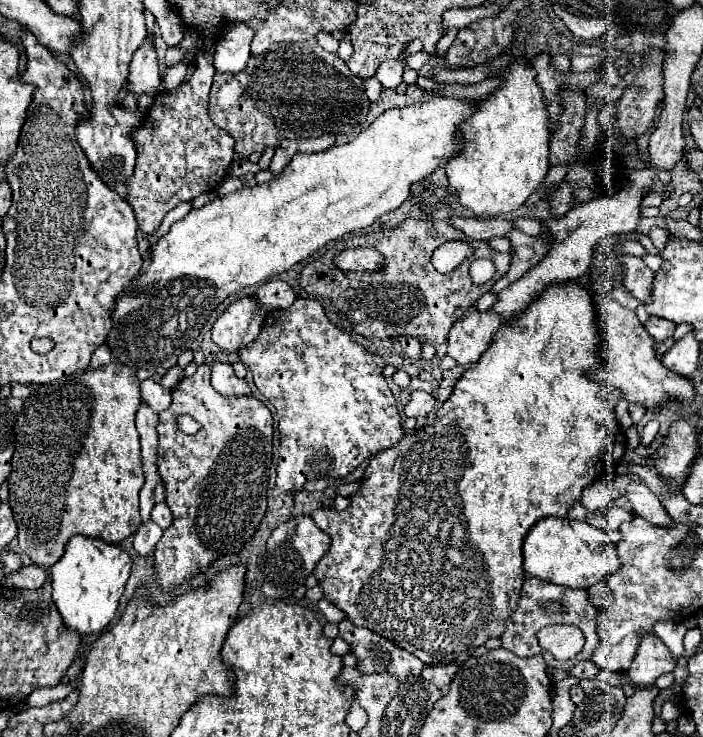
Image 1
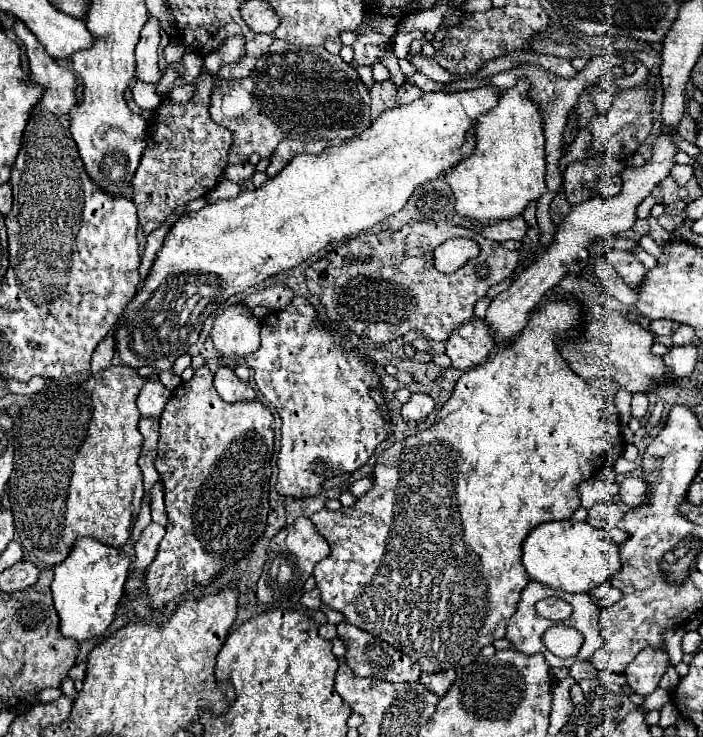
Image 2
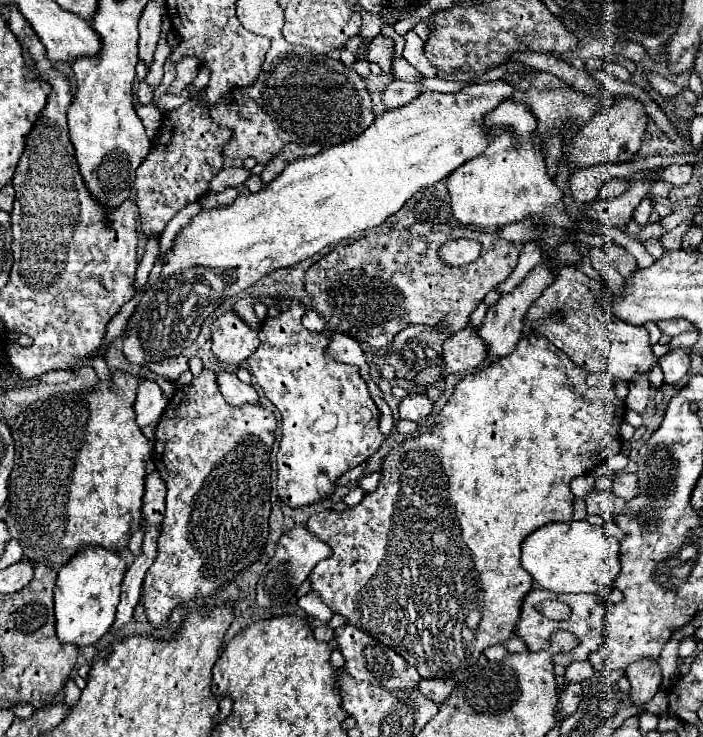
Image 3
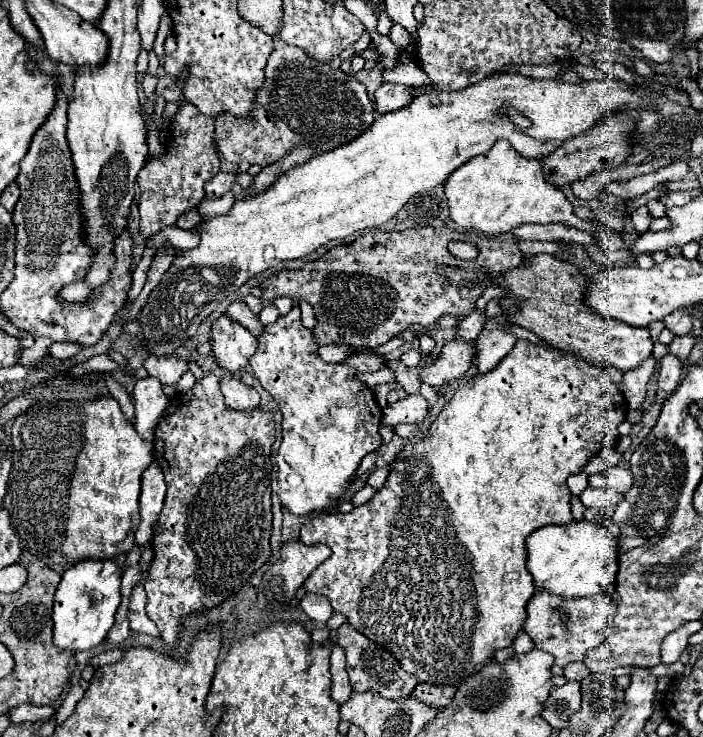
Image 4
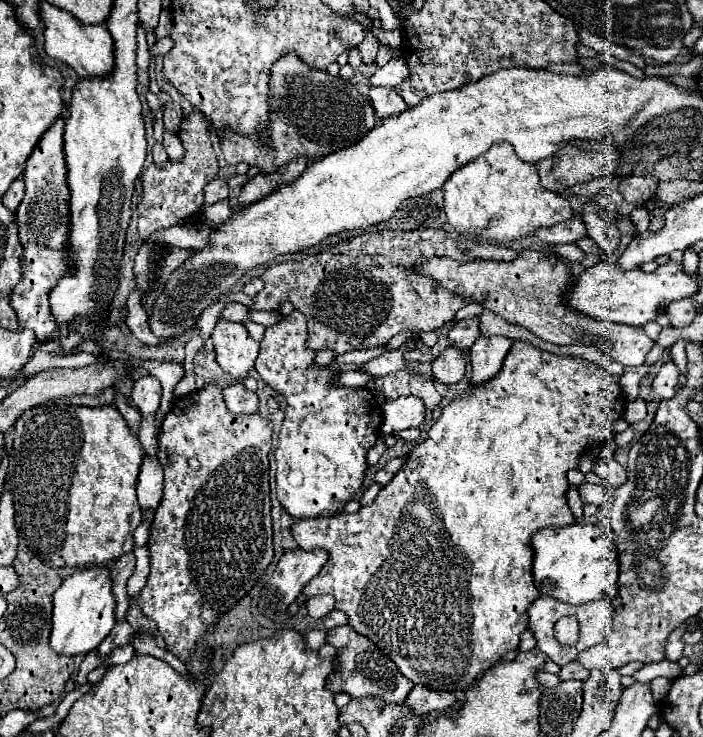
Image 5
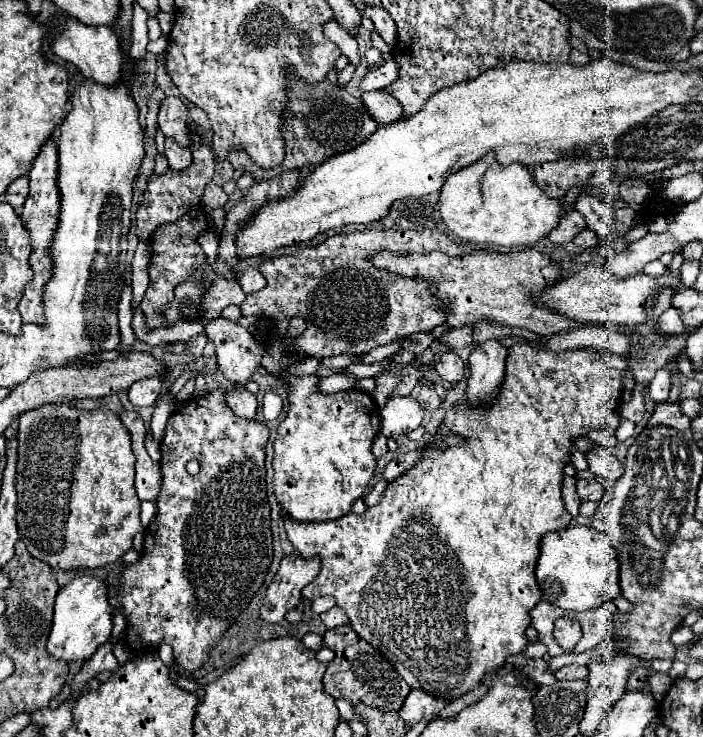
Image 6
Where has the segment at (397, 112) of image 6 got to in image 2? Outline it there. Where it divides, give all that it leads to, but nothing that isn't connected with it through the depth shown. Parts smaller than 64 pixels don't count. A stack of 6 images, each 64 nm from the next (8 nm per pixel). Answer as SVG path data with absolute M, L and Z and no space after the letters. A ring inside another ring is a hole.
M406 82L404 86L398 88L398 100L400 100L402 104L408 104L408 102L420 98L422 94L424 94L424 92L422 92L416 84L412 84L412 82Z

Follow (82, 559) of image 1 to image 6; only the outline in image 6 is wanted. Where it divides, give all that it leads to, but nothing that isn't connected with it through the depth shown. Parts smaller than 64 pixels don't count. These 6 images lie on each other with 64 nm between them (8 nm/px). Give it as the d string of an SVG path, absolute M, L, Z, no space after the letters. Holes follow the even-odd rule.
M76 576L72 578L66 586L62 586L56 594L54 600L54 622L52 622L52 630L48 636L48 652L58 658L58 660L88 660L92 656L92 652L96 652L96 648L100 644L104 644L110 634L112 634L112 606L108 602L108 586L106 582L102 582L100 578L94 576Z

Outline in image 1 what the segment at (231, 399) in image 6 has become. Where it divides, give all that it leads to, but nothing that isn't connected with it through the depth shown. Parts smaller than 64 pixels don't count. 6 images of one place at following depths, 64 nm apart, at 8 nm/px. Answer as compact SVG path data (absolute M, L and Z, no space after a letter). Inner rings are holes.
M212 362L212 386L224 396L250 396L252 390L244 378L238 378L228 362Z

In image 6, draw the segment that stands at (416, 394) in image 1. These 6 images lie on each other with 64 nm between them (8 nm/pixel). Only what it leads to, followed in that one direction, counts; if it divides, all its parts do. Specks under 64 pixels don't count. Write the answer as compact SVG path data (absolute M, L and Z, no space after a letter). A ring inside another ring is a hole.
M412 396L390 398L380 414L382 414L380 432L388 438L404 436L406 432L416 430L422 422L422 406Z

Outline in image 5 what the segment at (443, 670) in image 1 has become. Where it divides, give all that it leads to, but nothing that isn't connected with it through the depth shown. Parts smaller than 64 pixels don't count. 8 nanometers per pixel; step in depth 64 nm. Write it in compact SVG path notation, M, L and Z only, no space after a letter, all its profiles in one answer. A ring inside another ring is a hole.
M414 686L414 690L408 694L406 702L412 706L416 714L428 714L436 710L446 710L456 702L454 692L440 692L440 690L430 690L424 686Z

